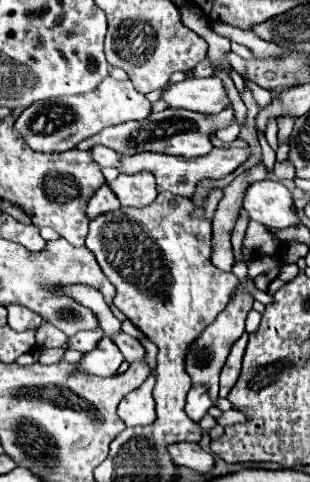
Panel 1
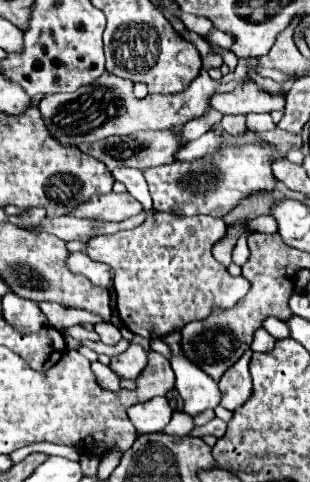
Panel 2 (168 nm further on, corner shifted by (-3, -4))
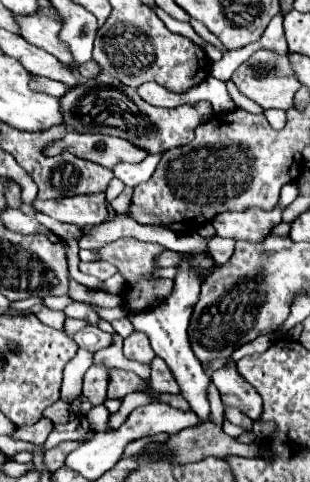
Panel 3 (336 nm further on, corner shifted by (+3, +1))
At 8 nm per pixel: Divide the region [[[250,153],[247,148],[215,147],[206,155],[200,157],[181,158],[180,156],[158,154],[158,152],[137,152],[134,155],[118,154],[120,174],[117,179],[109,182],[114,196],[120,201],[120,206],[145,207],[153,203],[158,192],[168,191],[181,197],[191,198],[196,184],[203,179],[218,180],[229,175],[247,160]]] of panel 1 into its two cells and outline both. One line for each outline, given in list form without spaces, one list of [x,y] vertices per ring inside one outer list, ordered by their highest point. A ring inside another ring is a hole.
[[[215,147],[209,150],[206,155],[200,157],[181,158],[180,156],[158,154],[158,152],[137,152],[134,155],[118,154],[120,160],[120,171],[126,174],[133,174],[146,170],[153,174],[156,179],[156,191],[168,191],[181,197],[191,198],[194,194],[196,184],[203,179],[218,180],[229,175],[247,160],[250,153],[247,148],[240,147]]]
[[[139,171],[133,174],[120,172],[117,179],[109,182],[114,196],[120,201],[120,206],[145,207],[157,198],[156,179],[150,172]]]

